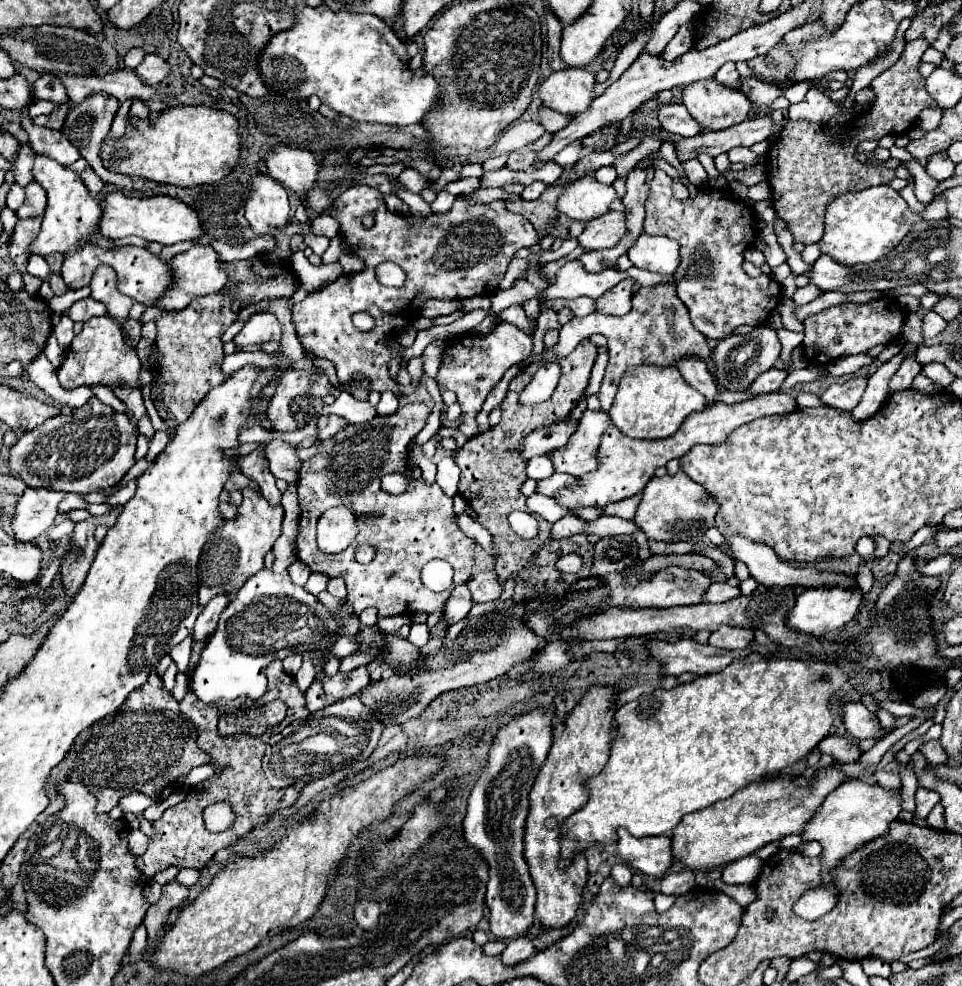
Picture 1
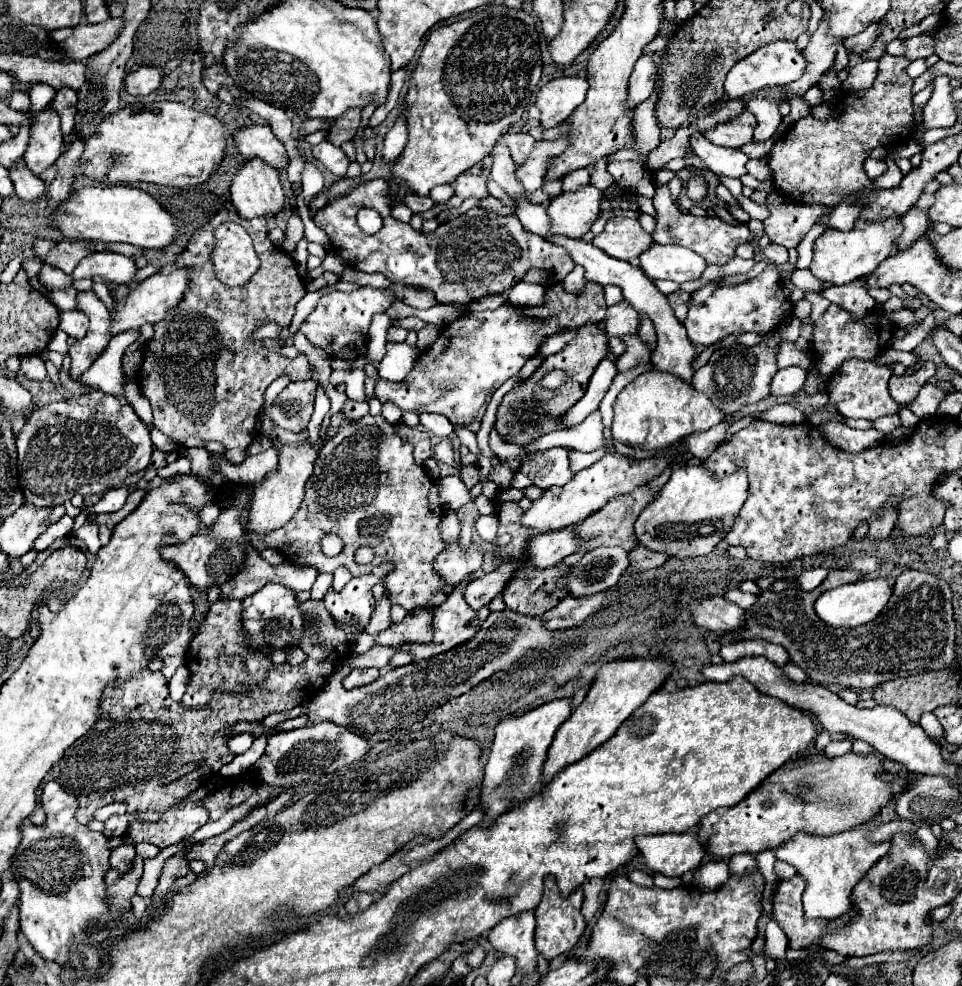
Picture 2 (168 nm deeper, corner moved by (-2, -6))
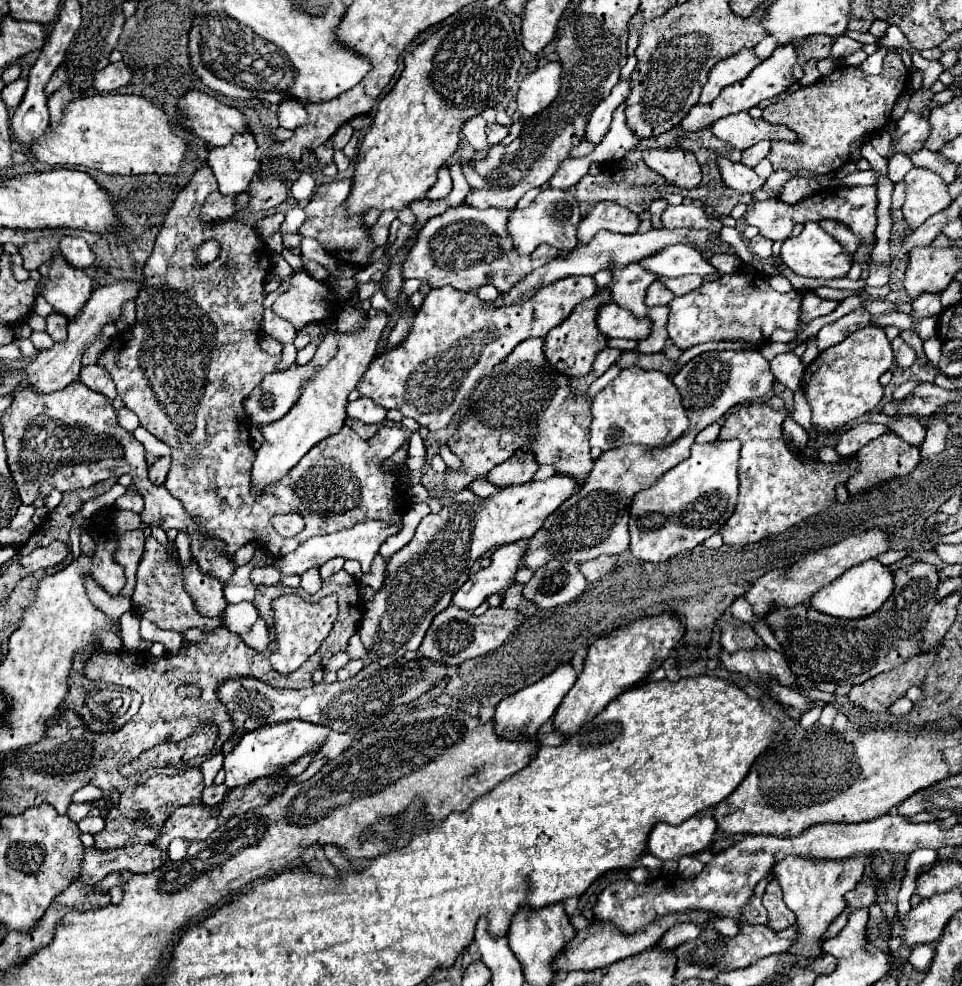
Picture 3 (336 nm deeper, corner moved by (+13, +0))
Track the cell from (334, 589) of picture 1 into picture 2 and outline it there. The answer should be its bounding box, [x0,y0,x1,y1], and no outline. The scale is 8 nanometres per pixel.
[332,566,352,592]

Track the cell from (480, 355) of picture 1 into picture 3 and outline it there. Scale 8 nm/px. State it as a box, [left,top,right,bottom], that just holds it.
[357,276,597,430]

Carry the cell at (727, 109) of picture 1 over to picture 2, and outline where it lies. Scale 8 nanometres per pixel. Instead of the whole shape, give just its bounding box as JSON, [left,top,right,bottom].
[704,110,756,148]

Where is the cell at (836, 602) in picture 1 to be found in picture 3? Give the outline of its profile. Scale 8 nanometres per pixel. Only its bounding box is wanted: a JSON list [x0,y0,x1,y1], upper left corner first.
[809,560,895,620]

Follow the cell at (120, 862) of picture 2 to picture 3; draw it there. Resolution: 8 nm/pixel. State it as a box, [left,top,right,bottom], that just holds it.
[77,844,169,886]

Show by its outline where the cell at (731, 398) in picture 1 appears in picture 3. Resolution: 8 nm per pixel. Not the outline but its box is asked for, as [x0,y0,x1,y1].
[591,366,689,450]

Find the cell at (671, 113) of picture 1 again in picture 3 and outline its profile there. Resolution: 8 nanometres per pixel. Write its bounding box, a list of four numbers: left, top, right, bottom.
[717,158,767,192]

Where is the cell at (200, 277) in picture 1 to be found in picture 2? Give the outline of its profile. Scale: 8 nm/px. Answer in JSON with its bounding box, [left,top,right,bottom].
[112,268,190,334]

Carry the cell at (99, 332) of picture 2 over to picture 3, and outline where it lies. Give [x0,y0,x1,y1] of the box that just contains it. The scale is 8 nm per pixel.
[43,250,91,318]

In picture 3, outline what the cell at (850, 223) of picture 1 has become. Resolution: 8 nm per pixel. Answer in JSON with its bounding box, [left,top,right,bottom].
[781,222,851,278]

